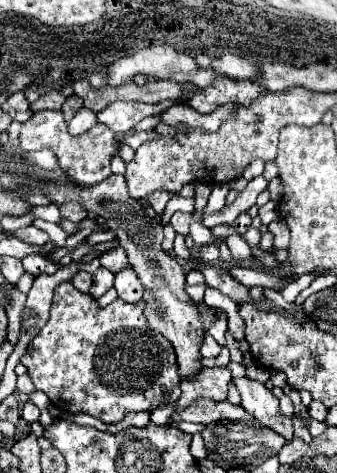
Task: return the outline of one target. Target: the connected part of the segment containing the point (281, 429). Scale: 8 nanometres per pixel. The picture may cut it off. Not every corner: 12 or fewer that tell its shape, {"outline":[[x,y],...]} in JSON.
{"outline":[[248,376],[232,378],[242,406],[264,426],[292,440],[292,420],[278,412],[278,398]]}

